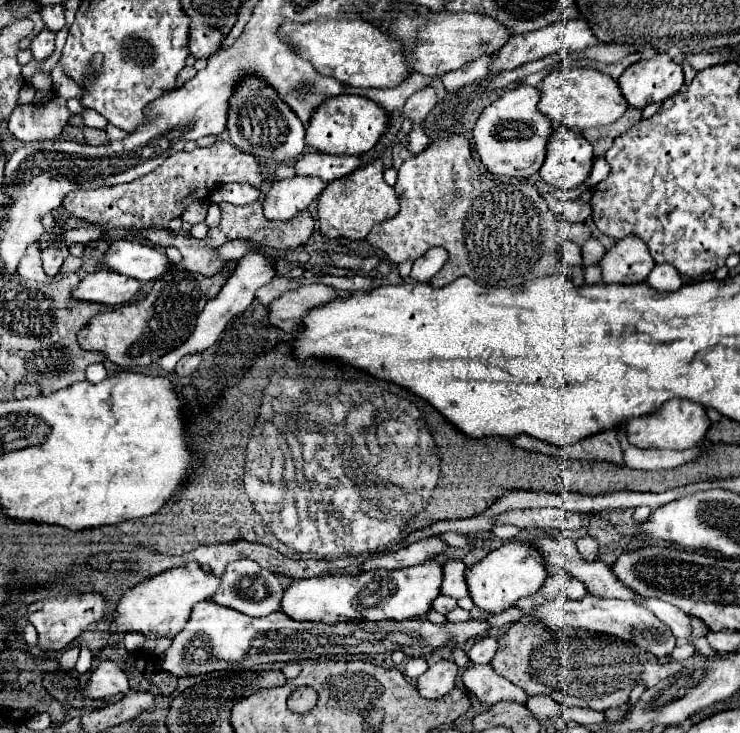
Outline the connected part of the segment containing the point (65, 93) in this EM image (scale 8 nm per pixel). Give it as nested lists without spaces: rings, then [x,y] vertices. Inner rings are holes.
[[[59,64],[51,72],[51,78],[53,78],[53,92],[57,96],[63,96],[63,98],[79,98],[79,94],[81,94],[79,84],[75,80],[69,80],[63,70],[61,70]]]

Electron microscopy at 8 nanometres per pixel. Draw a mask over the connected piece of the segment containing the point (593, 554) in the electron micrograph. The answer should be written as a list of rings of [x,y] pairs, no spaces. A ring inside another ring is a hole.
[[[581,536],[577,538],[577,550],[583,560],[597,560],[599,554],[599,542],[593,536]]]

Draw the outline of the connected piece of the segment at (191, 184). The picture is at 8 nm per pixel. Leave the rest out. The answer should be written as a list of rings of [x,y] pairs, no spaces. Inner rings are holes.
[[[217,140],[213,146],[195,148],[193,152],[175,152],[155,168],[127,184],[117,184],[97,190],[77,190],[65,196],[63,212],[67,216],[79,218],[87,224],[97,224],[103,228],[123,228],[123,230],[143,230],[143,228],[167,228],[167,224],[183,216],[185,208],[193,202],[207,198],[211,190],[227,182],[245,182],[261,188],[269,176],[269,166],[261,166],[251,154],[237,150],[225,140]]]

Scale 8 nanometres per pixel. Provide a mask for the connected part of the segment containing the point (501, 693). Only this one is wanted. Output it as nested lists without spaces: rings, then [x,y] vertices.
[[[469,662],[469,666],[461,674],[461,680],[463,686],[471,694],[475,694],[477,700],[485,704],[497,704],[497,702],[515,702],[521,706],[527,704],[525,692],[515,684],[507,682],[505,678],[497,676],[489,664],[483,666],[483,664]]]

